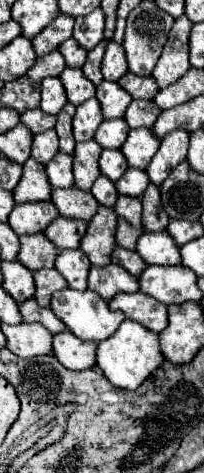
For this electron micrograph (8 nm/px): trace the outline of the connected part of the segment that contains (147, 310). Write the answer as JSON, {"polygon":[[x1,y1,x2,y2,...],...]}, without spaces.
{"polygon":[[119,293,109,301,111,309,123,311,127,319,141,323,145,329,153,333,161,333,167,327,167,307,155,301,149,295,137,293]]}

